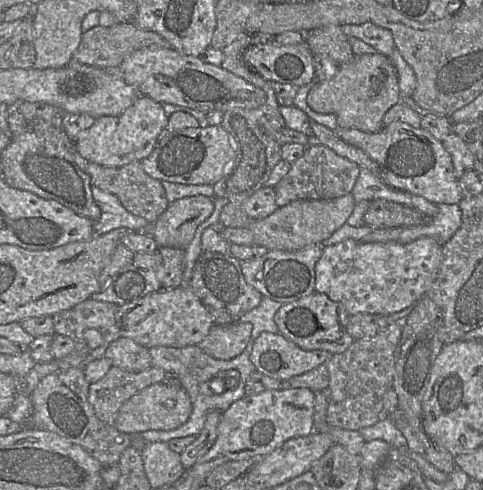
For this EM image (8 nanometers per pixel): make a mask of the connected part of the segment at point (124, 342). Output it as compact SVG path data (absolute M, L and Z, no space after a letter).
M126 337L112 342L104 357L111 360L113 366L129 372L140 372L152 366L149 349Z

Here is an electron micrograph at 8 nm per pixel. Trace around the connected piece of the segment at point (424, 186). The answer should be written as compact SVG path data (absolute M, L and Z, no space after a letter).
M394 121L373 133L338 127L332 131L342 141L360 149L376 162L381 170L381 178L388 186L423 196L436 205L459 204L463 199L450 154L442 142L426 129Z

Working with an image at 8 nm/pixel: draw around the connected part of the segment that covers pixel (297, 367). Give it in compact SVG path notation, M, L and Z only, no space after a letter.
M263 332L255 340L249 358L258 372L286 381L293 376L301 375L326 363L330 356L331 354L326 350L303 350L286 339L280 332L277 334Z

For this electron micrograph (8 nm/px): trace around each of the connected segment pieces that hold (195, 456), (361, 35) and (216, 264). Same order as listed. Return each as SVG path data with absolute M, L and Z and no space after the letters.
M213 410L206 416L202 431L194 442L188 445L181 453L181 463L184 470L190 469L216 442L218 424L223 412Z
M371 22L360 25L341 25L342 31L349 37L362 40L372 46L377 53L390 57L395 50L392 33Z
M202 251L195 263L189 286L217 325L237 322L241 316L257 307L263 298L258 290L245 281L241 261L218 252Z

